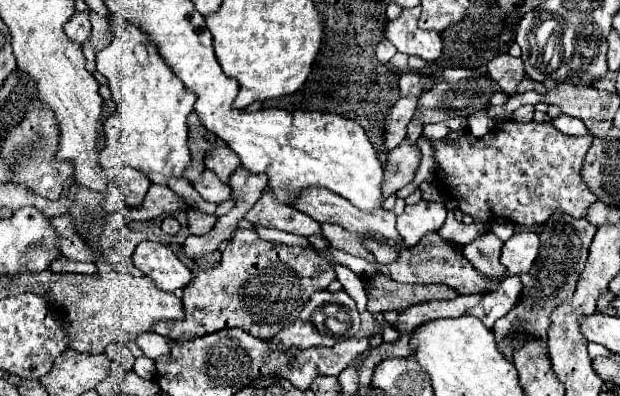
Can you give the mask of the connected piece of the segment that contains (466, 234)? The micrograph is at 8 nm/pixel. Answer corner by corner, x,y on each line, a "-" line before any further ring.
446,196
445,205
447,207
447,217
439,230
439,235
443,239
451,239
461,244
460,246
464,246
477,238
481,231
490,228
490,223
485,221
475,220
471,227
457,221
453,213
459,207
459,202
456,199

